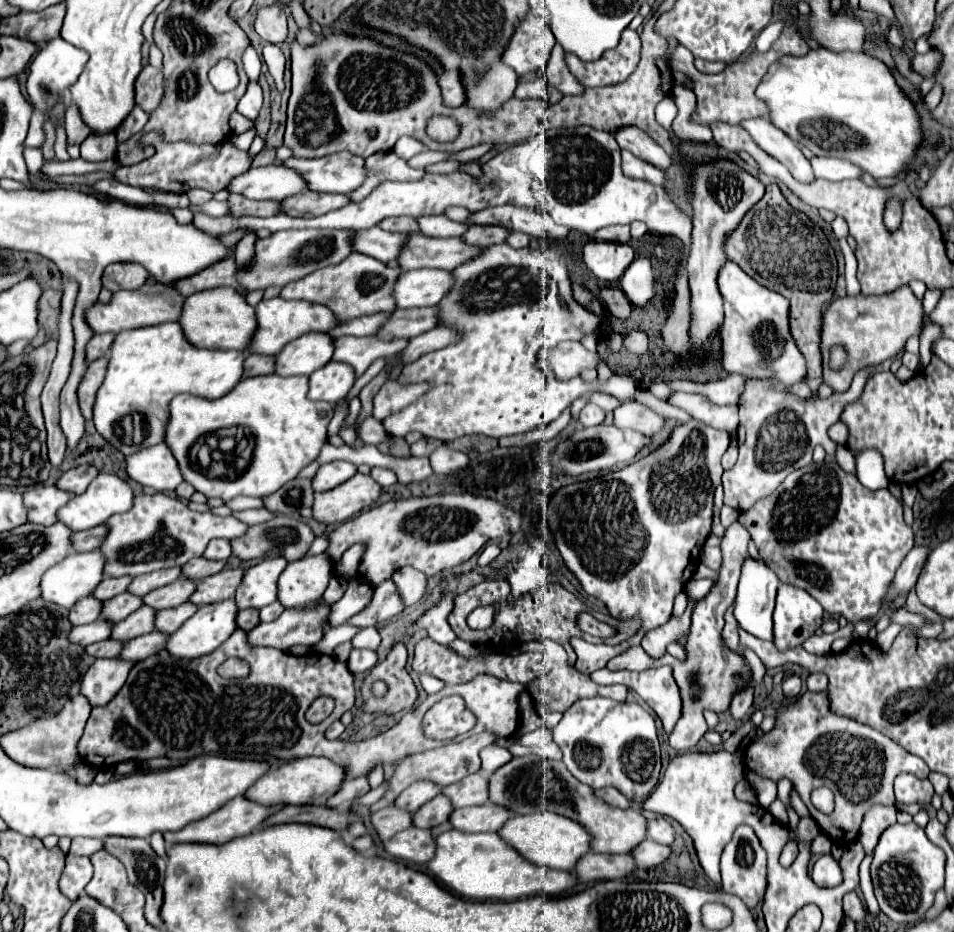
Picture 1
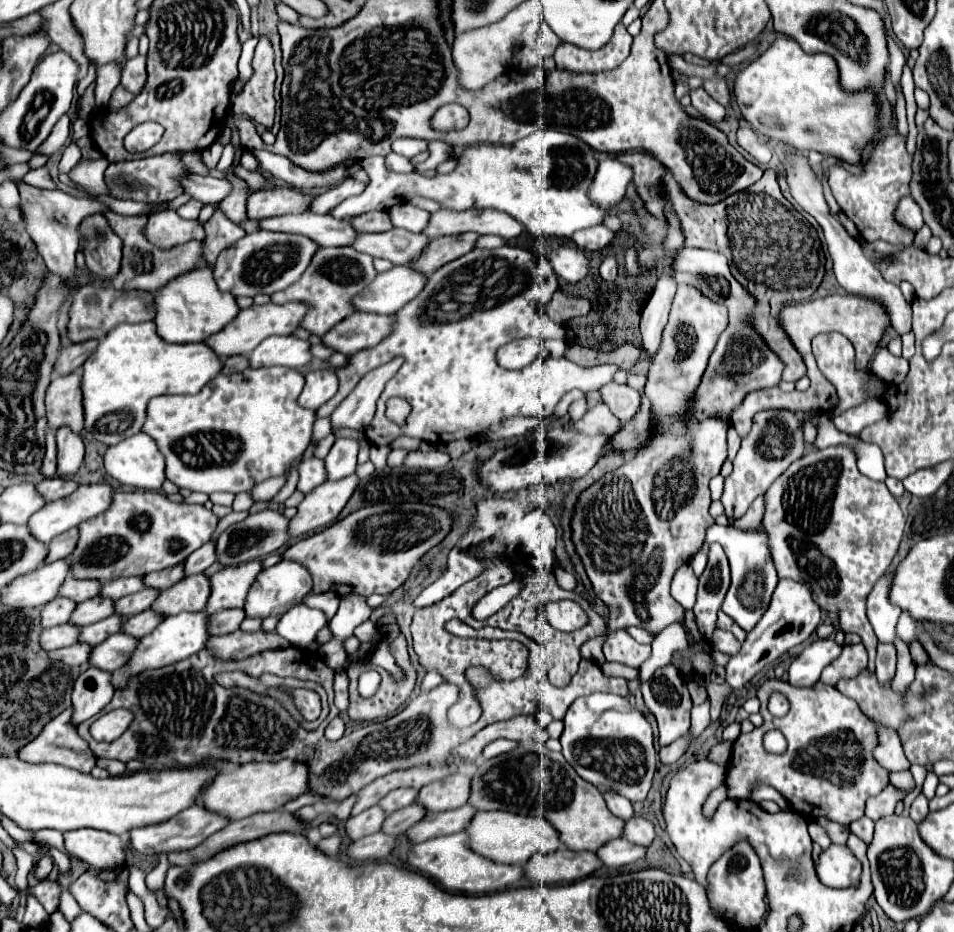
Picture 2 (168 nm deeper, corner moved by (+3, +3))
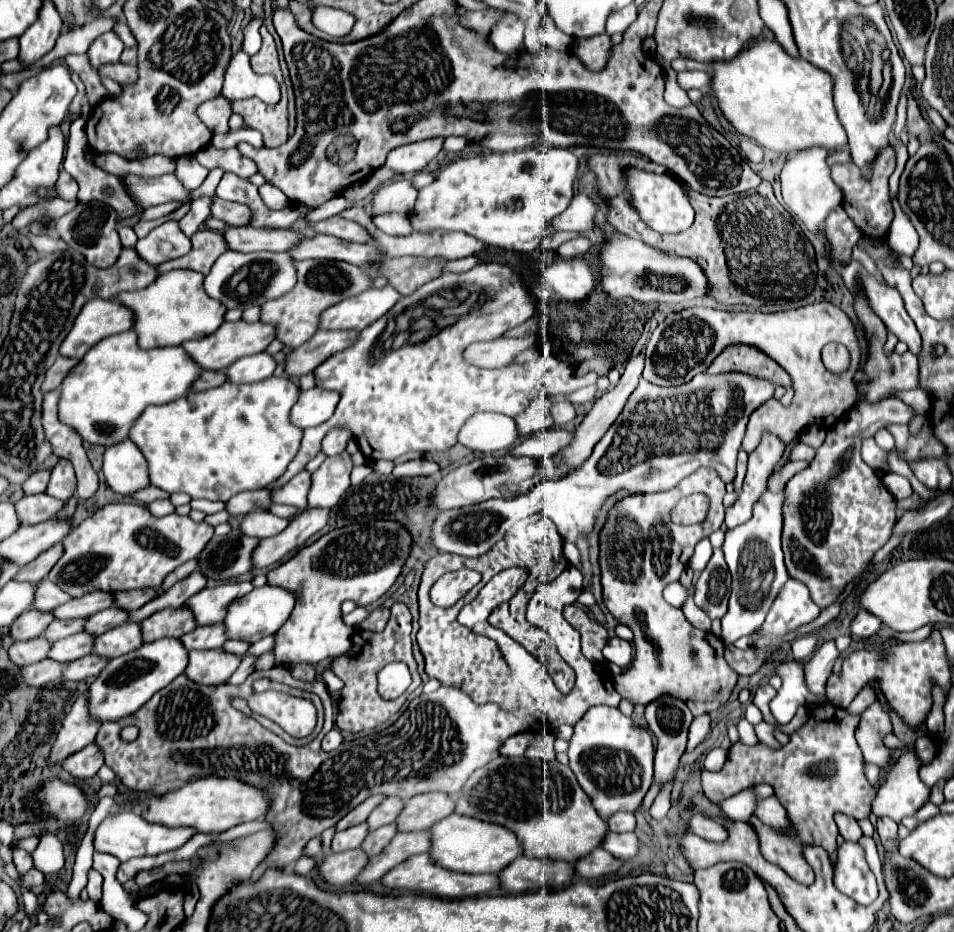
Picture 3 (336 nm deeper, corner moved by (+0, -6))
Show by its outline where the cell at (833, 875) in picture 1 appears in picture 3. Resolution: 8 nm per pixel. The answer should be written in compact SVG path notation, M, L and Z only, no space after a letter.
M844 842L838 848L834 884L858 904L872 904L878 898L876 878L870 872L860 842Z

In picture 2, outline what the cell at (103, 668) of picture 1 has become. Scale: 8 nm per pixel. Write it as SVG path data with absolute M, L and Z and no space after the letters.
M89 667L81 673L73 685L73 723L79 725L95 717L107 703L113 699L113 687L109 687L109 671L97 671L97 667Z

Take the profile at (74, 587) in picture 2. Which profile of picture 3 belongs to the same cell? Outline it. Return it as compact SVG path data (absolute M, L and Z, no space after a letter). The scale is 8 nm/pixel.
M48 578L42 580L38 584L38 590L36 590L36 602L32 604L32 608L36 610L52 610L64 602L68 602L68 594L64 594L56 584L52 584Z

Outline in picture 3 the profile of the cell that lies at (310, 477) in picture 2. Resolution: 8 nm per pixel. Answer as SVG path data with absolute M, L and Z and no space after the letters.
M302 470L290 482L286 482L282 488L272 492L272 504L292 504L292 506L304 510L308 488L310 488L310 472Z

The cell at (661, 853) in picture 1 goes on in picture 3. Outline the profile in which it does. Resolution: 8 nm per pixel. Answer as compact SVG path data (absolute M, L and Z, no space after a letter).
M594 848L590 854L586 854L584 858L574 862L576 876L580 876L580 878L600 878L600 876L616 872L620 866L622 866L622 862L614 856L610 856L608 852L604 852L602 848Z

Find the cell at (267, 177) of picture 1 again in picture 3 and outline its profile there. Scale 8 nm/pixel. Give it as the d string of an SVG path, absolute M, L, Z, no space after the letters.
M124 174L120 176L120 180L142 210L164 204L164 202L172 202L172 200L190 202L190 194L184 190L184 186L178 182L174 174L164 174L156 178Z

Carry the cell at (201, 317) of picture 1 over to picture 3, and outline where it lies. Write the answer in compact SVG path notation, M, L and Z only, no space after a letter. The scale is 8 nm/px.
M172 270L160 274L148 288L114 296L114 300L120 300L120 304L128 304L136 316L136 326L132 330L138 336L140 348L148 350L160 346L180 346L184 340L196 340L212 334L224 322L224 304L206 296L202 282L204 274L200 272Z

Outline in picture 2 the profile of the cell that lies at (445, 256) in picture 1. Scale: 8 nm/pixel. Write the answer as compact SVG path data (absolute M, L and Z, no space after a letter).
M391 229L385 233L363 233L353 243L353 249L367 253L371 257L389 259L393 265L411 265L415 263L425 247L429 237L423 233L411 233L405 229Z

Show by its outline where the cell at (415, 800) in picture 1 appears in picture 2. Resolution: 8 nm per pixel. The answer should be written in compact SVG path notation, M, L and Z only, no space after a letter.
M393 789L389 795L385 795L381 799L379 805L385 813L393 813L401 807L407 807L407 805L415 803L415 801L417 801L417 789Z

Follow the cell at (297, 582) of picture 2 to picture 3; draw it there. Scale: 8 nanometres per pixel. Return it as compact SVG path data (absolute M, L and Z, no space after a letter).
M268 584L262 588L254 588L252 592L248 592L248 596L242 596L240 600L236 600L236 604L230 604L228 616L222 622L224 632L232 640L244 640L248 644L254 644L264 636L272 636L288 620L294 604L296 604L294 594L284 588L276 588Z

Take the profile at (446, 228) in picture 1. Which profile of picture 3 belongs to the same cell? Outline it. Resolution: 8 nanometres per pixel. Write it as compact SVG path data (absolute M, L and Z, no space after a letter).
M382 212L380 216L372 218L374 226L390 236L408 236L412 232L412 226L408 224L408 216L404 212Z

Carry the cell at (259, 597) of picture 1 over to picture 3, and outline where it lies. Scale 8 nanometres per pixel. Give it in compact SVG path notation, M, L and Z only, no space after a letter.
M222 582L214 588L204 588L190 596L184 606L192 612L198 626L220 624L228 606L252 590L250 582Z

